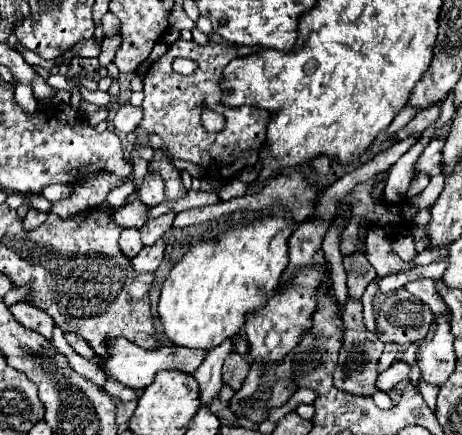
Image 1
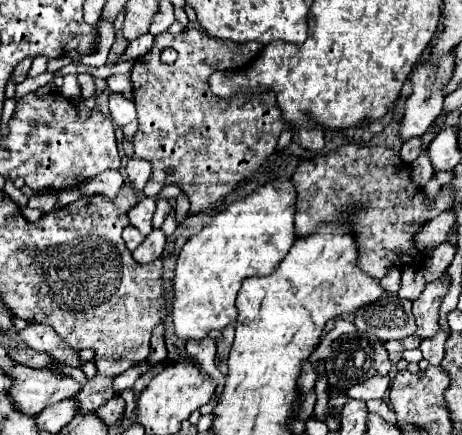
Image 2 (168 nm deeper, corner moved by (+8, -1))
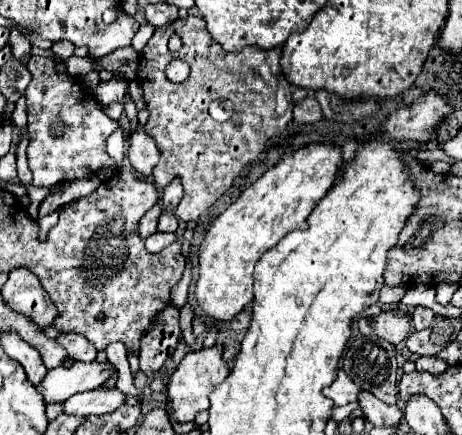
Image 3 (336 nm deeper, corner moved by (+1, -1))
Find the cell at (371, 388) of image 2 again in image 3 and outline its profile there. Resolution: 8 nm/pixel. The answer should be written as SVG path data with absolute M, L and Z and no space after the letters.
M339 372L335 382L325 388L325 396L331 398L335 402L335 406L355 402L359 398L359 394L361 394L361 388L357 384L353 384L345 372Z

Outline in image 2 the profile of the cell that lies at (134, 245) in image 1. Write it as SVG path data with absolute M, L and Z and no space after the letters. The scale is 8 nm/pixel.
M126 226L124 232L122 232L122 238L124 238L124 242L126 242L126 246L128 246L130 252L144 240L144 236L134 226Z

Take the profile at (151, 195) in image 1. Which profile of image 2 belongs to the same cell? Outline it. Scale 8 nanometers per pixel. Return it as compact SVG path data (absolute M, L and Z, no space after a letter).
M130 156L130 158L128 158L128 164L126 164L126 174L128 174L128 180L130 180L132 188L134 188L136 192L142 192L144 184L148 182L148 178L150 178L150 174L152 174L152 164L150 164L148 160Z

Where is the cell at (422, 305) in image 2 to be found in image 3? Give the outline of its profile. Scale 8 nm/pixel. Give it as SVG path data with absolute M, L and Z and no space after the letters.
M417 306L413 310L413 326L415 330L425 330L431 326L431 322L435 320L435 312L431 308L425 308L425 306Z

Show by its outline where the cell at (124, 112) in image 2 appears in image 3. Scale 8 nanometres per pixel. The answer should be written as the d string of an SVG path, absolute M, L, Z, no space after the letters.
M109 80L109 82L101 82L97 88L95 88L95 98L109 106L113 102L123 102L127 94L127 84L125 82L119 82L119 80Z

